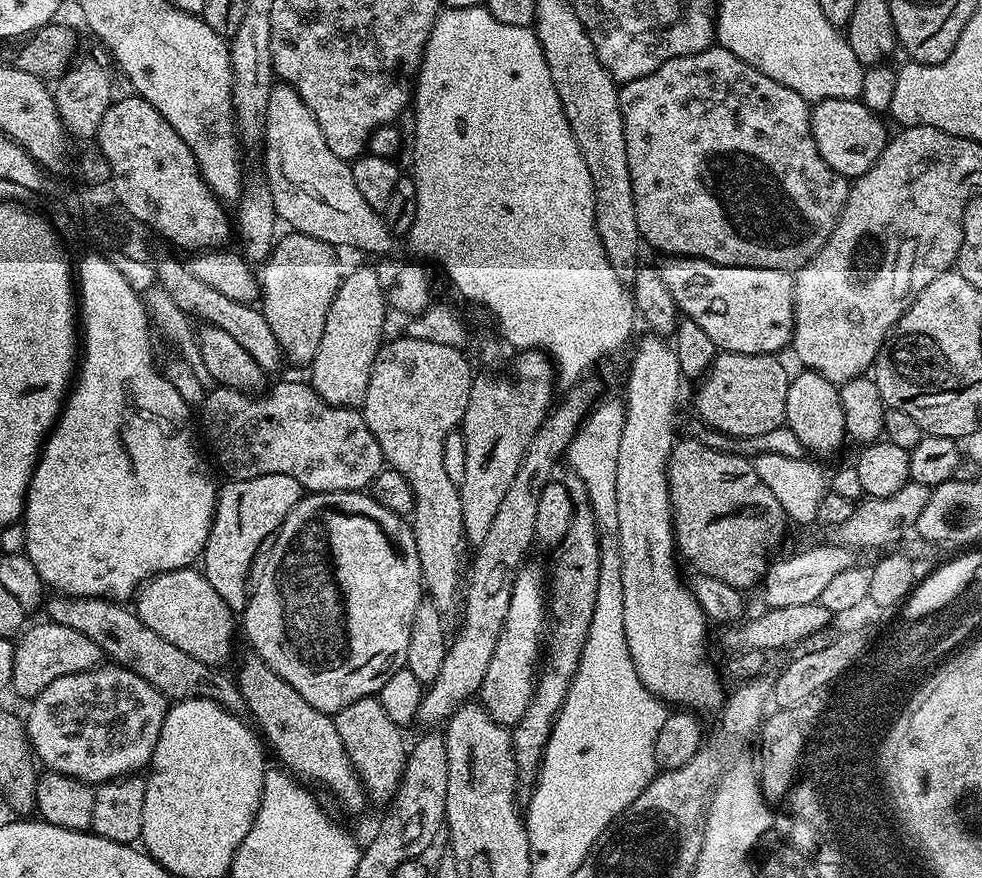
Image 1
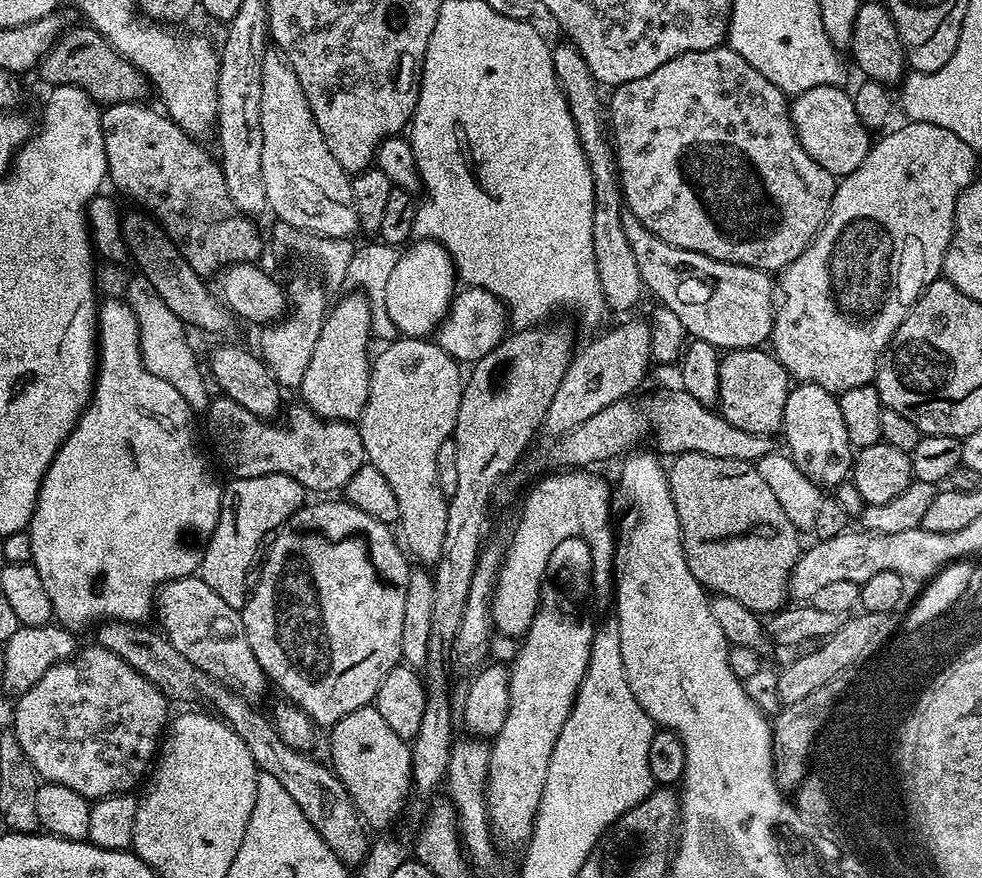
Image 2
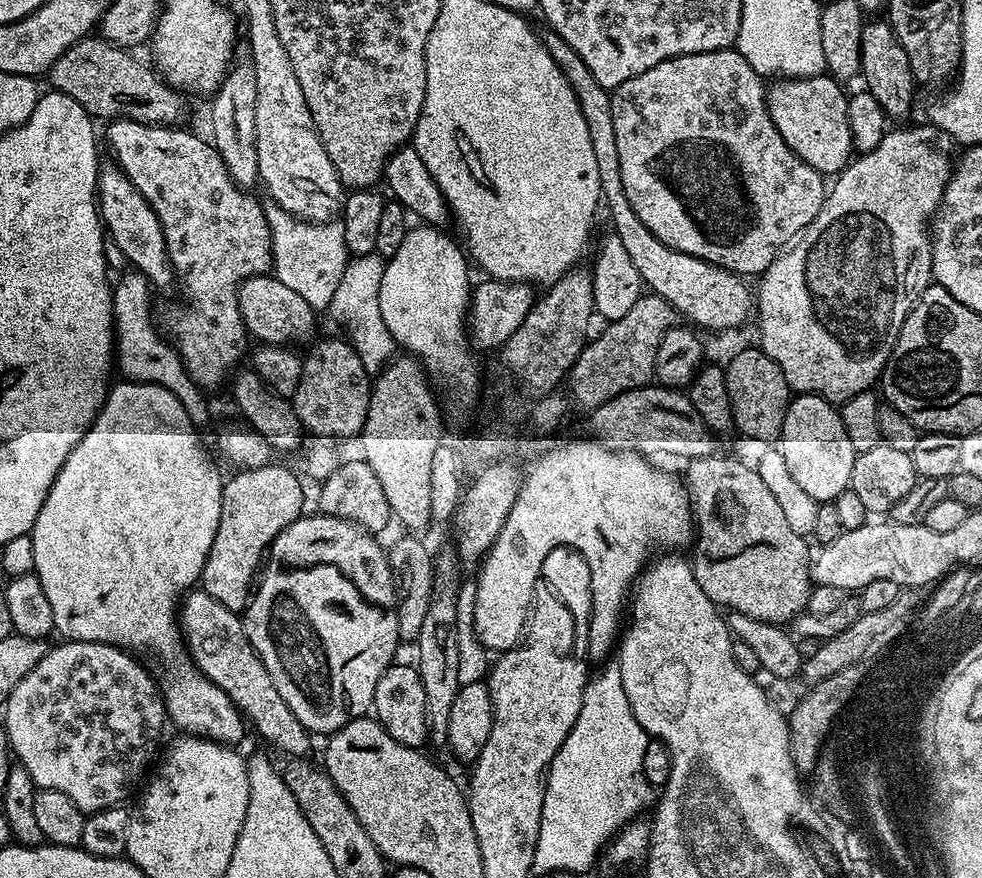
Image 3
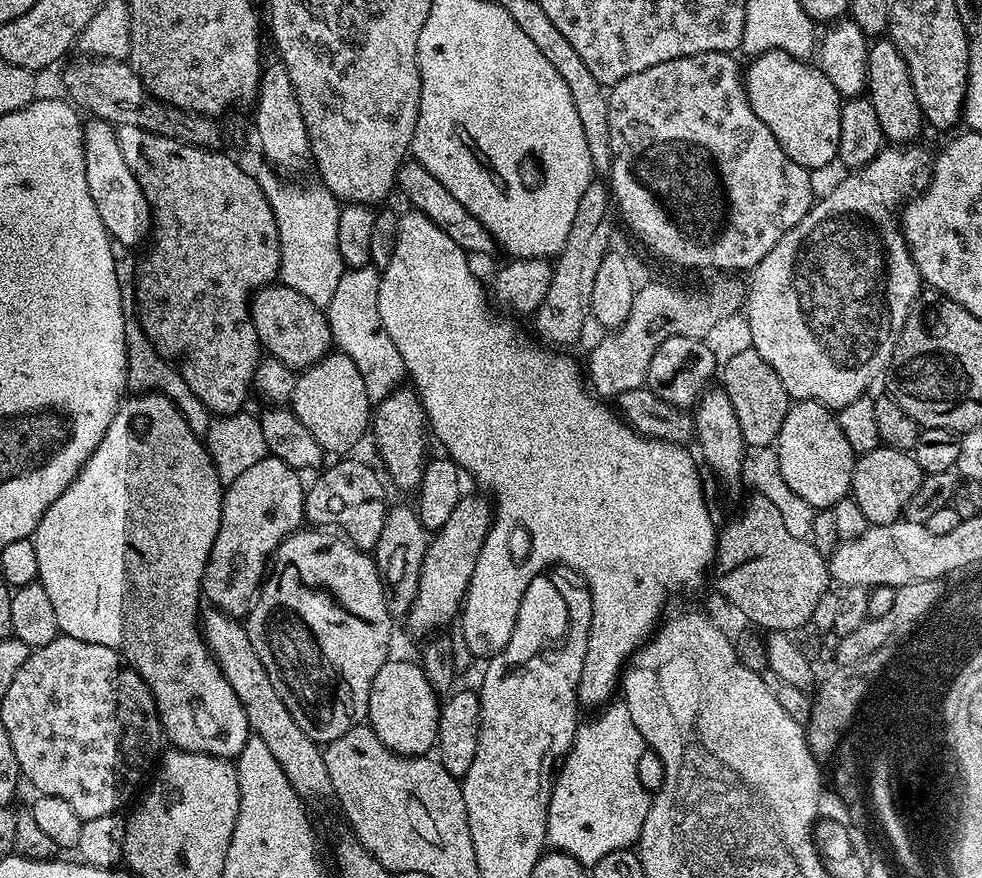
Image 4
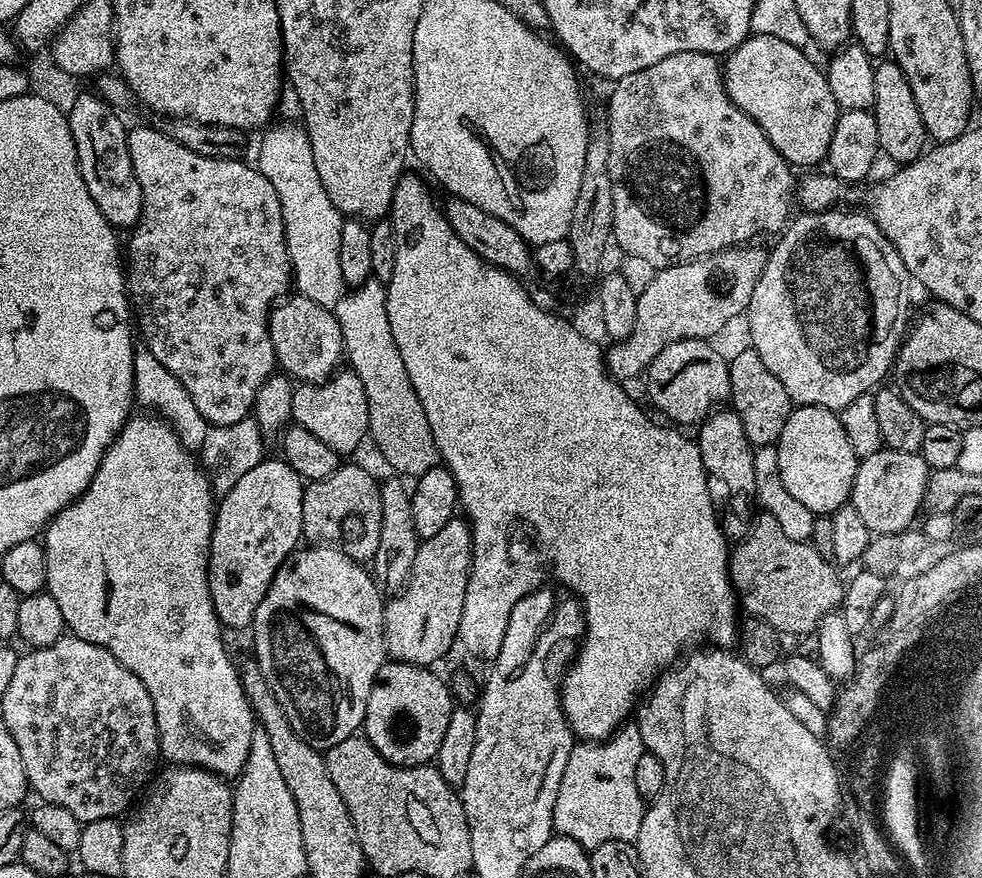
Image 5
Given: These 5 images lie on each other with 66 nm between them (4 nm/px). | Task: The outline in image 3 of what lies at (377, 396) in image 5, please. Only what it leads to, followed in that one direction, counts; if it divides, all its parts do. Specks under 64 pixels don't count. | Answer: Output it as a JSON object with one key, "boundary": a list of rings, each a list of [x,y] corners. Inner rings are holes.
{"boundary":[[[377,253],[351,257],[328,309],[328,314],[350,331],[349,343],[362,360],[363,368],[370,374],[379,373],[398,346],[382,320],[381,306],[378,303],[384,265],[383,257]]]}

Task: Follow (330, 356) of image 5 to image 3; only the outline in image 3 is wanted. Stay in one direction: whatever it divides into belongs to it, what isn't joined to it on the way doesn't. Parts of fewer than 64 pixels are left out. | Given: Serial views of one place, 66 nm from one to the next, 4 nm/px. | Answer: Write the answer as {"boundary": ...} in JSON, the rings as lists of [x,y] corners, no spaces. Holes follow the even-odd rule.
{"boundary":[[[265,274],[246,278],[238,290],[238,310],[242,314],[244,324],[248,327],[249,337],[255,338],[260,344],[279,344],[281,346],[300,346],[303,340],[312,336],[316,328],[317,309],[301,298],[290,286],[278,282],[274,274]]]}

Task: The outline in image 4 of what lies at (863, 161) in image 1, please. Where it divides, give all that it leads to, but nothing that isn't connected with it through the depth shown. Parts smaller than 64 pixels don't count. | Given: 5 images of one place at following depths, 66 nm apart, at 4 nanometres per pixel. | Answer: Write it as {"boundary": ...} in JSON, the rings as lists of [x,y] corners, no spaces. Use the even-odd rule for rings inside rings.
{"boundary":[[[761,52],[751,63],[752,65],[743,73],[748,101],[754,114],[758,114],[762,122],[766,122],[770,134],[778,138],[778,146],[782,146],[784,155],[794,158],[798,166],[809,170],[824,168],[831,160],[835,161],[838,157],[838,140],[842,134],[842,114],[840,113],[842,98],[838,90],[834,90],[830,78],[822,74],[819,66],[812,65],[811,68],[801,57],[791,56],[785,52]]]}

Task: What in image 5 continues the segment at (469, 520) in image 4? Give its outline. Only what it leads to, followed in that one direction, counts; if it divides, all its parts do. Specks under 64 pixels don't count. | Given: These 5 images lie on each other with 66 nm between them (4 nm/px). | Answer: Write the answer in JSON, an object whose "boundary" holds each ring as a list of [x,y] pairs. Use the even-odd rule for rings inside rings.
{"boundary":[[[453,518],[434,538],[420,541],[408,581],[384,606],[384,647],[393,661],[432,666],[457,643],[471,569],[472,530],[467,519]]]}

